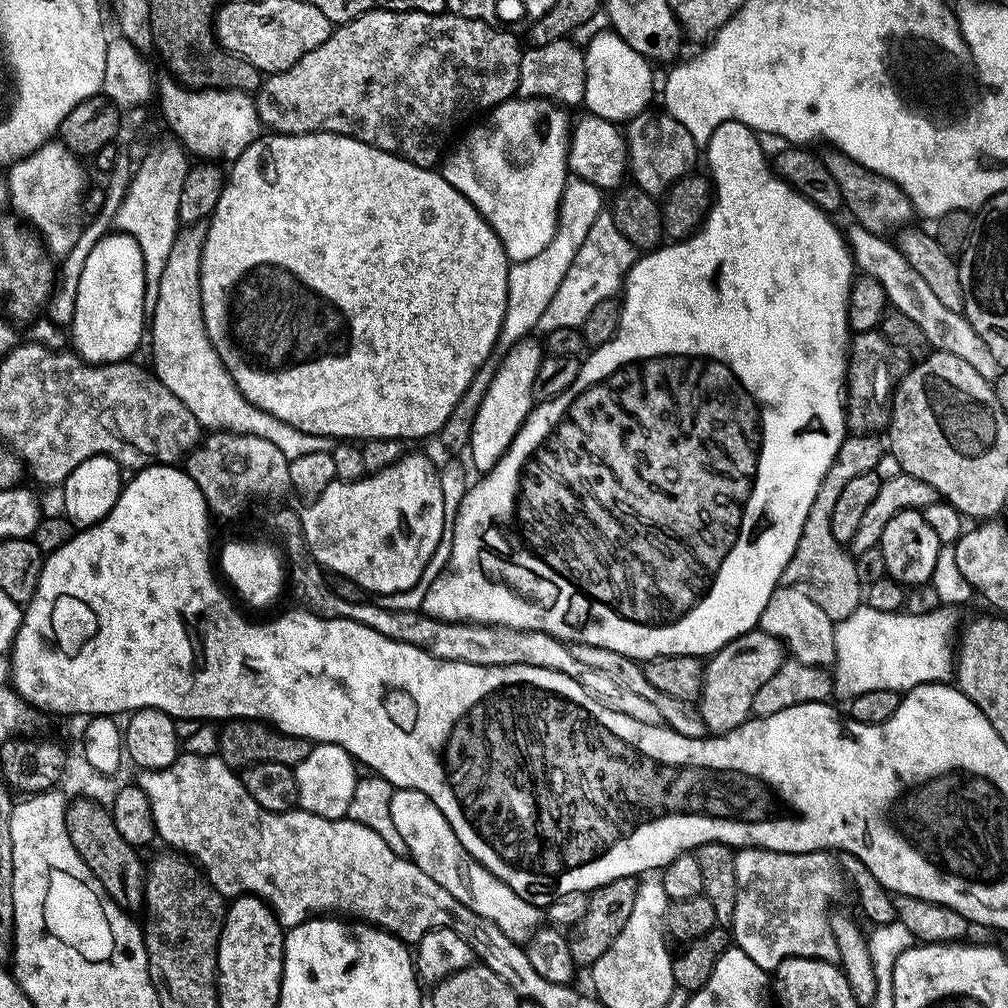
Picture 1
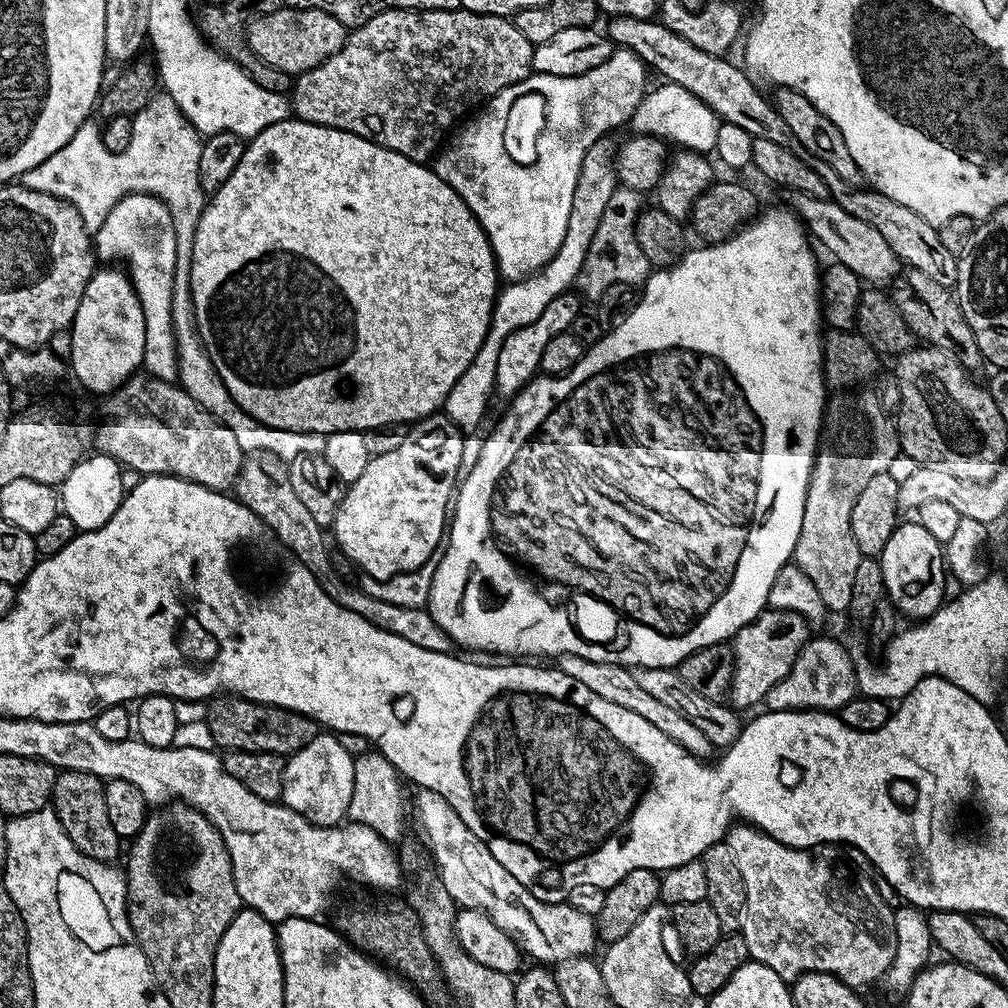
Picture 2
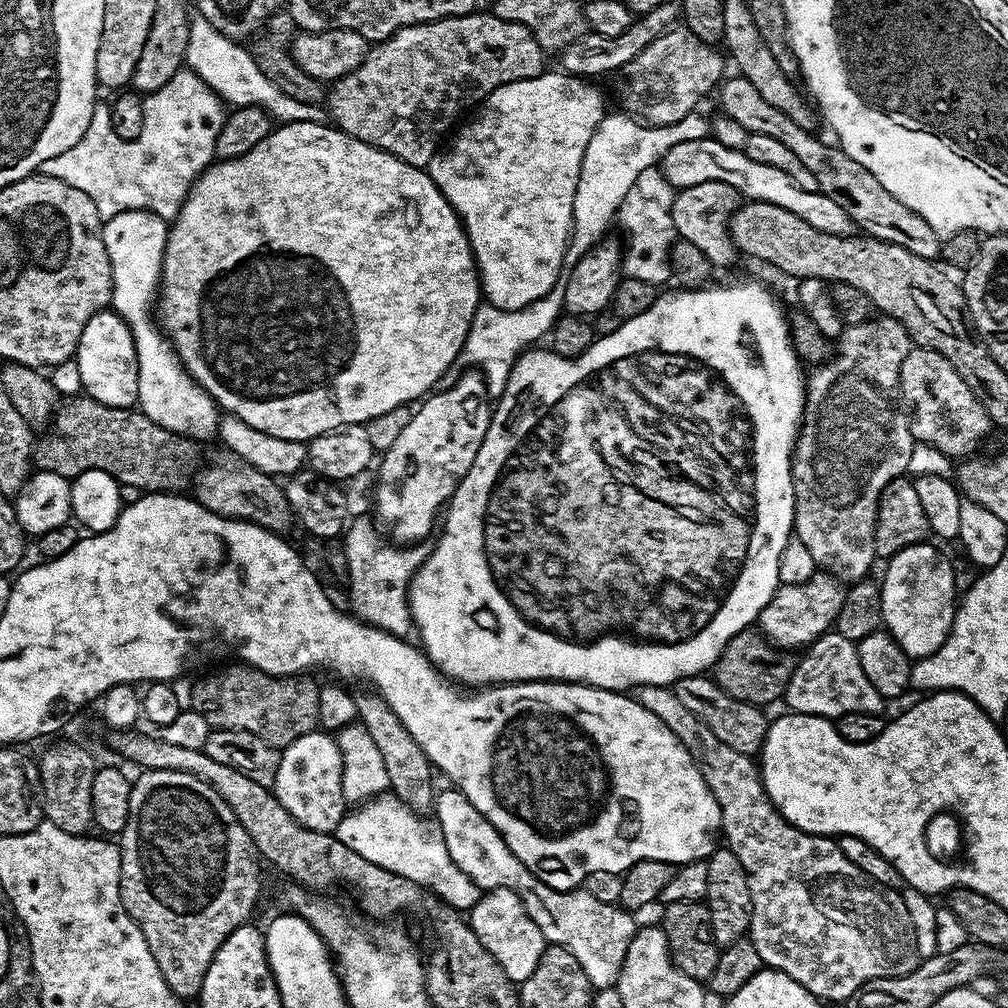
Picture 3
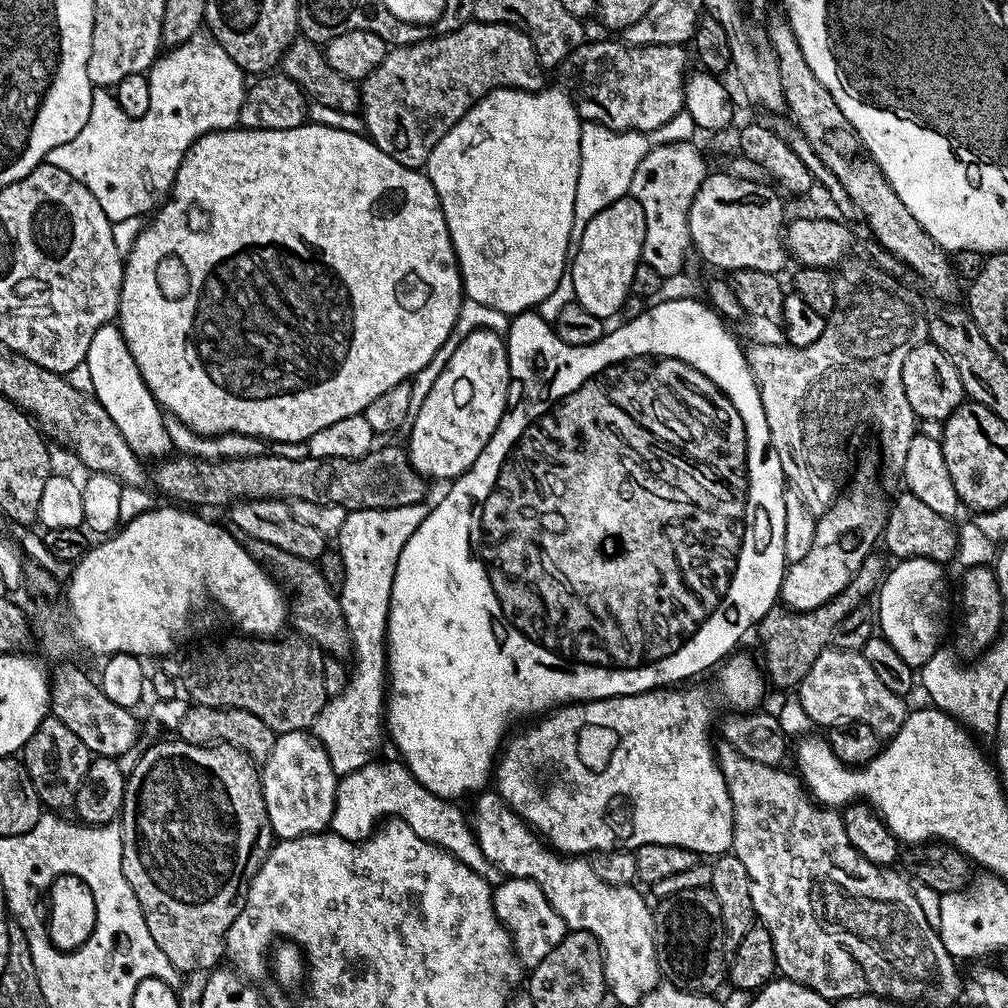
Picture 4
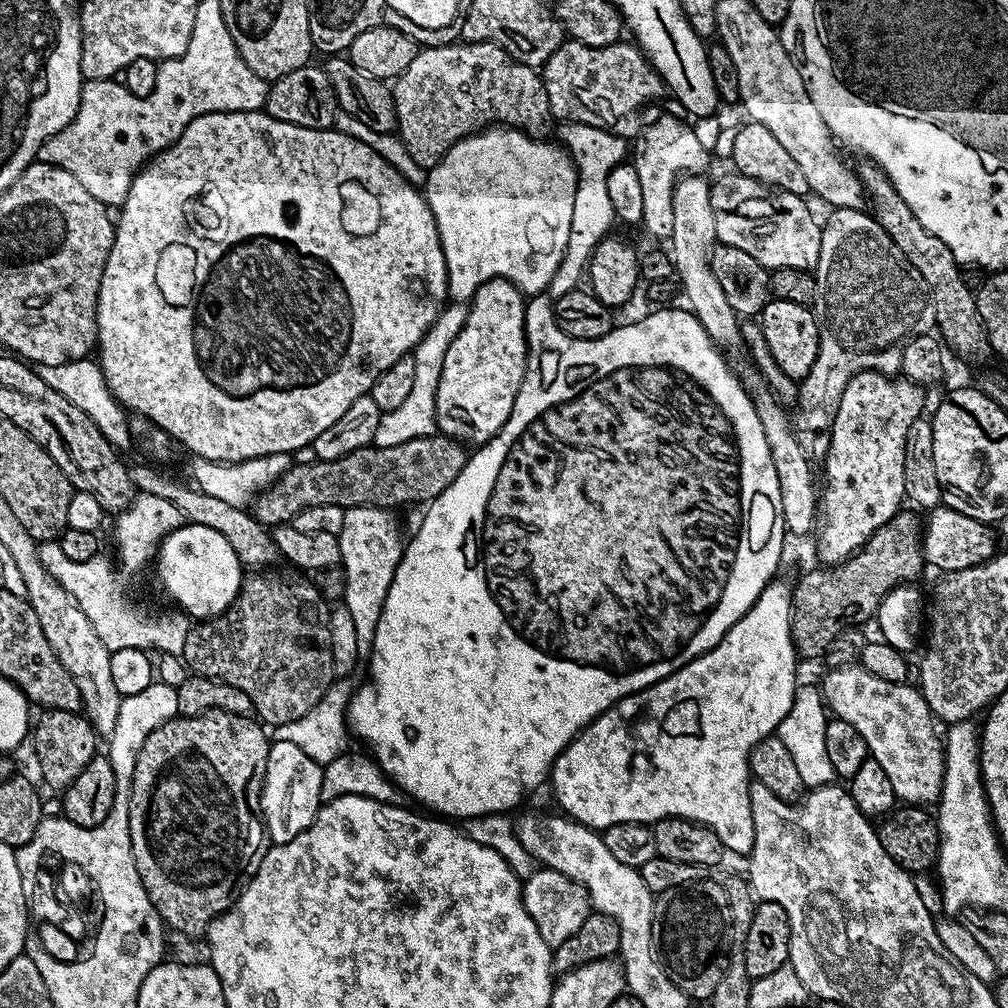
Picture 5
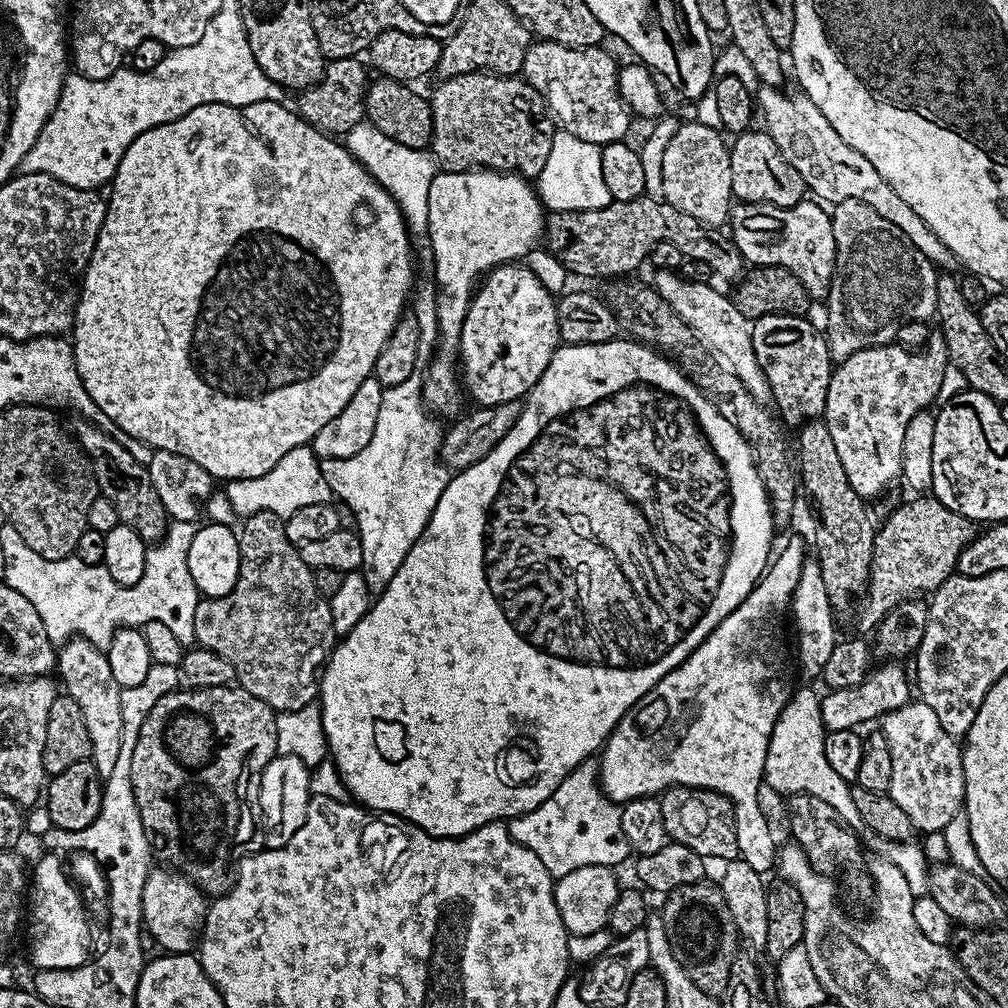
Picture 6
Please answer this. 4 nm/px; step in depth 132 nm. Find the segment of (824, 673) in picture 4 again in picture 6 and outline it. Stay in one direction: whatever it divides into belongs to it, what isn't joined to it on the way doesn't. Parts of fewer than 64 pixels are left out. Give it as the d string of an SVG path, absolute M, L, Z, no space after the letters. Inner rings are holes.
M910 702L889 712L883 717L882 731L894 762L888 795L902 806L912 825L921 833L943 833L950 818L961 815L964 806L964 754L957 737L942 730L938 714L923 702Z

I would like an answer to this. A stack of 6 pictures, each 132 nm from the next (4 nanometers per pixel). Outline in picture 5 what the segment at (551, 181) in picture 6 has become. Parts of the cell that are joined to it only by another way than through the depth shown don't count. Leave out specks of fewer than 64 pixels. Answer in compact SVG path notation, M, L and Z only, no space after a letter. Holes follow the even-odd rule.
M571 122L565 123L561 128L564 129L561 130L558 140L575 163L577 186L574 194L574 218L570 226L570 242L566 242L566 254L562 258L562 266L558 266L552 279L550 292L553 297L577 291L579 284L576 283L579 280L581 283L585 279L586 265L592 259L592 251L611 233L608 231L611 230L612 224L614 225L614 213L610 194L606 190L606 178L616 164L625 163L630 152L629 141L625 137L615 136L613 132Z

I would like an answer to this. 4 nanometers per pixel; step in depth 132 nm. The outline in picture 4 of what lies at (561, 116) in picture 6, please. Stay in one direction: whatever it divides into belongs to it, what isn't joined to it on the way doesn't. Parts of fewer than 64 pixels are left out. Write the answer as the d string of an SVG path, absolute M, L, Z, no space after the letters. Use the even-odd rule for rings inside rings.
M619 39L616 40L596 40L593 44L591 44L591 42L585 42L579 44L579 46L571 52L562 65L564 76L568 79L568 84L566 83L567 91L571 95L573 104L576 105L576 113L579 114L581 121L601 124L607 128L616 128L619 132L647 132L651 134L651 132L658 130L666 122L670 122L674 118L674 114L678 114L683 109L684 81L686 79L684 67L688 64L688 54L690 58L689 49L683 44L671 44L670 46L642 46L641 48L634 48L621 42Z

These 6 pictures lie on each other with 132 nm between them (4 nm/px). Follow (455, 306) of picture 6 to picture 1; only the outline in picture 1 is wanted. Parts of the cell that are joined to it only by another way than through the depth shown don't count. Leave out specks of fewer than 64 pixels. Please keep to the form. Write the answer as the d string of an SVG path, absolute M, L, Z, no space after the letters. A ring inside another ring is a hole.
M611 30L600 32L592 40L592 56L587 57L586 71L582 81L584 100L588 103L587 111L594 116L601 116L604 120L613 122L627 122L632 117L649 107L648 99L652 96L652 68L653 65L638 50L634 50L621 36ZM532 98L503 100L502 103L496 105L495 108L491 109L491 111L483 117L485 120L482 121L477 128L470 129L469 132L465 134L464 141L462 141L453 152L451 149L442 160L442 175L446 178L446 182L453 184L453 186L455 186L455 188L458 189L462 195L478 209L478 211L480 211L480 215L484 217L484 221L486 221L496 232L496 237L502 242L505 254L507 254L509 261L512 262L529 260L530 258L534 258L534 254L542 254L542 250L546 250L546 246L552 241L556 233L556 218L560 210L560 199L564 197L566 181L570 176L570 169L568 166L570 123L568 124L567 118L564 117L550 101L528 99Z

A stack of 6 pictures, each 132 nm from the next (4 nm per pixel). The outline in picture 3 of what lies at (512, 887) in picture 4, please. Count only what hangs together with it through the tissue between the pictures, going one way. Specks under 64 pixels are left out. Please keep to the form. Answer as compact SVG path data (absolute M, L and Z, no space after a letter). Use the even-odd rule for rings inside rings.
M492 886L488 892L479 897L470 909L470 923L474 934L478 934L478 942L494 954L498 966L506 970L508 977L513 982L523 982L534 974L534 966L538 966L538 958L542 958L546 947L544 932L536 925L534 917L528 913L524 900L512 888Z

